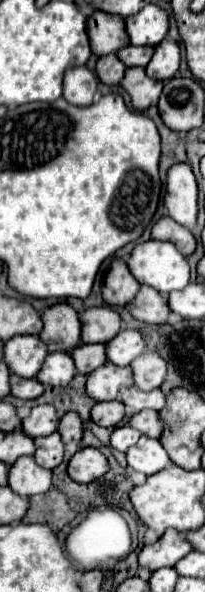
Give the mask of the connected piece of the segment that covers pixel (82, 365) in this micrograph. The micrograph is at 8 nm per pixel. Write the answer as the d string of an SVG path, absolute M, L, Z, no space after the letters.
M81 344L81 346L77 346L77 350L71 352L71 356L73 356L77 372L85 374L85 376L91 374L93 370L97 370L107 360L103 344Z

